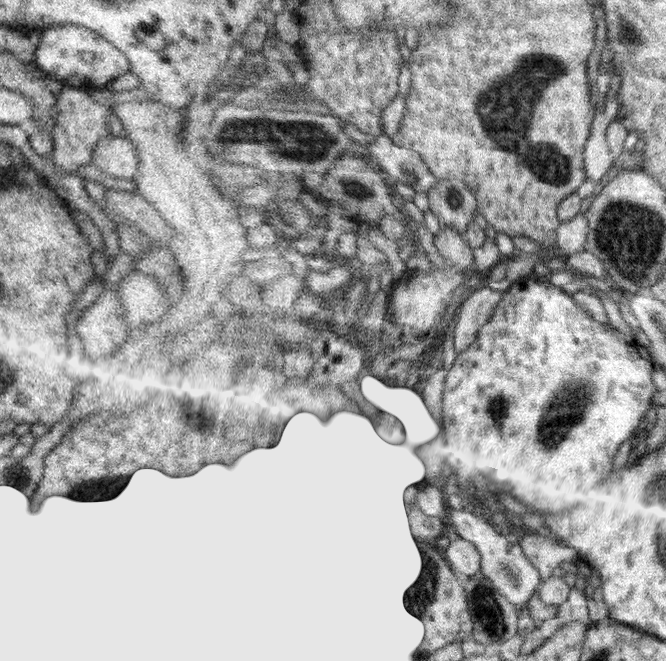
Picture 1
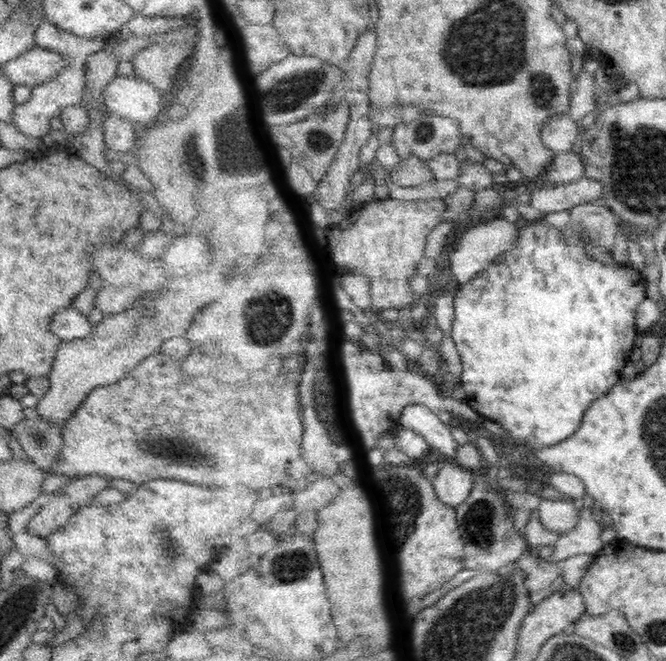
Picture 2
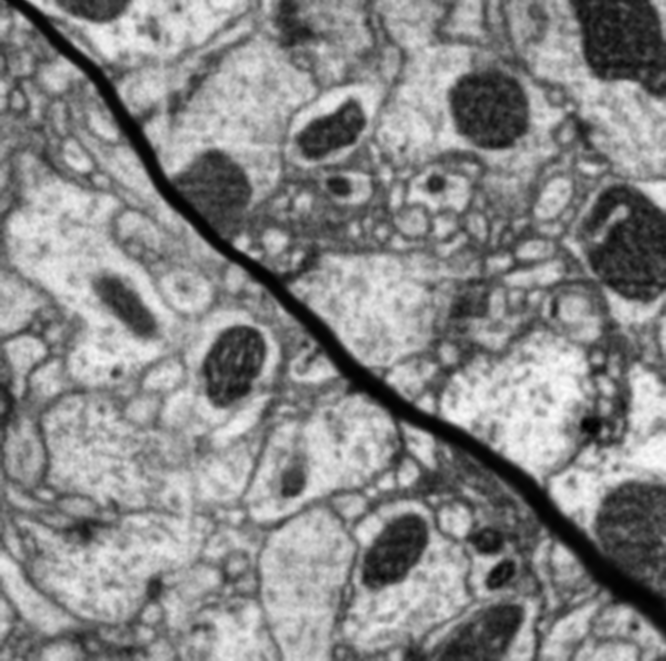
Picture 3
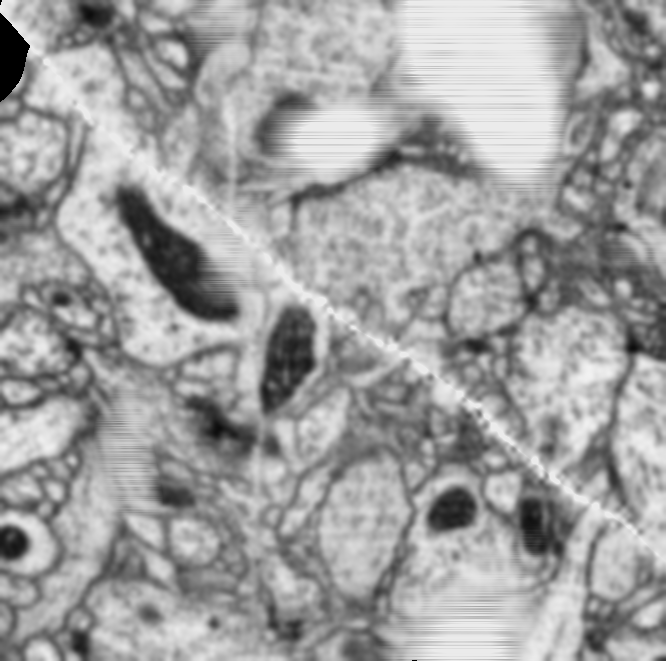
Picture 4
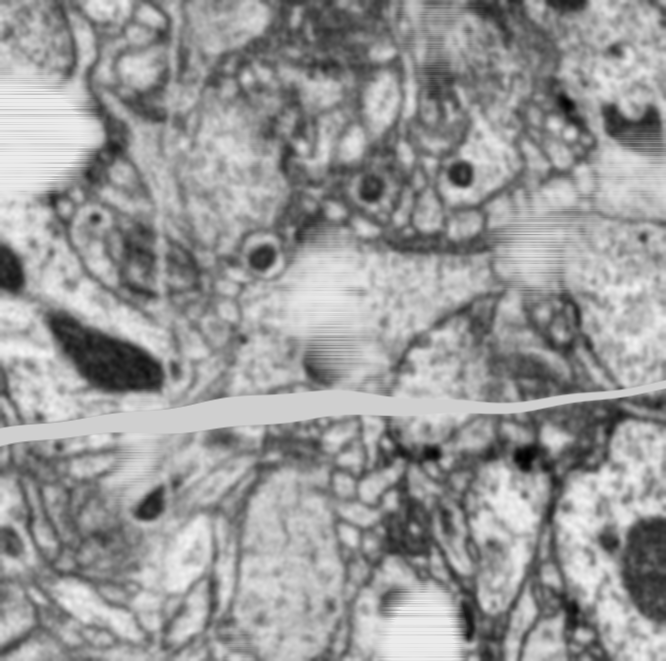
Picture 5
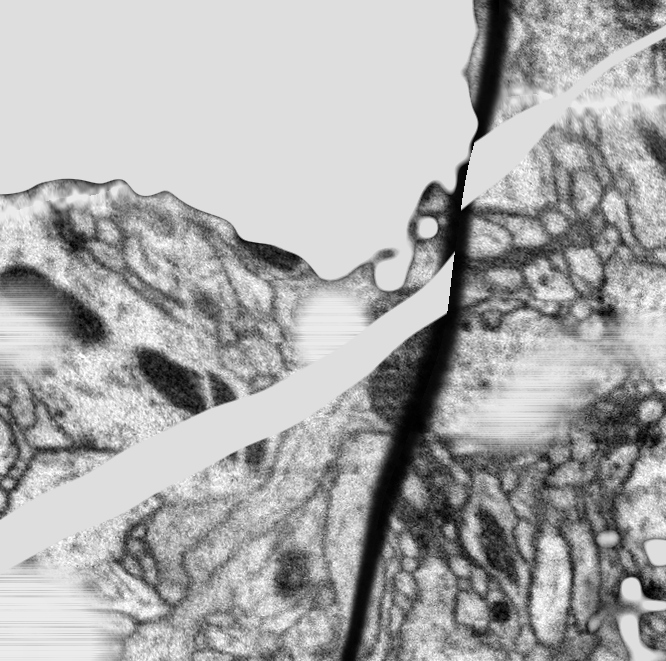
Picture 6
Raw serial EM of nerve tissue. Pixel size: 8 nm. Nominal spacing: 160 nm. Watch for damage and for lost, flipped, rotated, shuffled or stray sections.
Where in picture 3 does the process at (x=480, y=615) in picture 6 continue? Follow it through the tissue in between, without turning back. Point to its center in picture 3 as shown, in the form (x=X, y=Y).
(x=456, y=518)

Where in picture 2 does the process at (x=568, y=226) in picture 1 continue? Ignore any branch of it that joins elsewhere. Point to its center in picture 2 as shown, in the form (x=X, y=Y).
(x=567, y=168)

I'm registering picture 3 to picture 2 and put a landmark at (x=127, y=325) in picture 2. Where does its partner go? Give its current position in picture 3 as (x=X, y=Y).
(x=102, y=347)

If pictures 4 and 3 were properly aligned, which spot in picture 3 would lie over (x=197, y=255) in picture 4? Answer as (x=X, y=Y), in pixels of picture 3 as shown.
(x=136, y=289)

